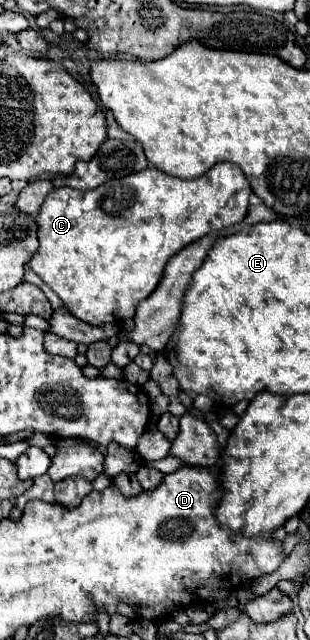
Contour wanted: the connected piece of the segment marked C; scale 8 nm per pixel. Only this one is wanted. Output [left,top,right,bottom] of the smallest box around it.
[29,163,251,325]

